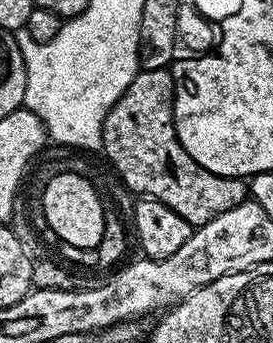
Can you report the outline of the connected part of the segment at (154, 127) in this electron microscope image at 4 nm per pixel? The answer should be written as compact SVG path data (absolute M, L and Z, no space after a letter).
M169 67L138 70L131 85L127 85L123 97L119 97L119 101L115 101L115 105L107 113L101 146L103 155L109 158L110 165L117 170L116 178L121 178L134 191L134 196L163 201L167 209L175 209L175 213L179 213L183 221L196 229L207 225L207 221L215 221L219 213L227 213L227 209L235 209L235 205L246 202L250 198L251 187L245 179L223 177L203 169L185 152L173 124L174 97L175 81Z

